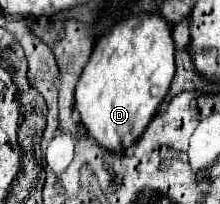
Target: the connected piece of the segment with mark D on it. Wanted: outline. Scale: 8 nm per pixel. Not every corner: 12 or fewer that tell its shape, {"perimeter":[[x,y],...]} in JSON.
{"perimeter":[[162,16],[98,40],[76,84],[82,126],[130,148],[172,78]]}

